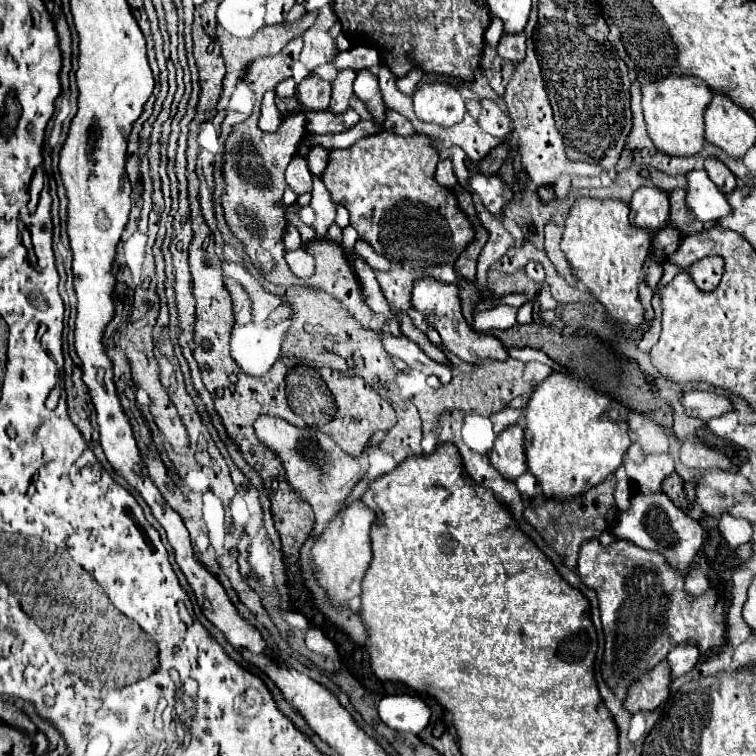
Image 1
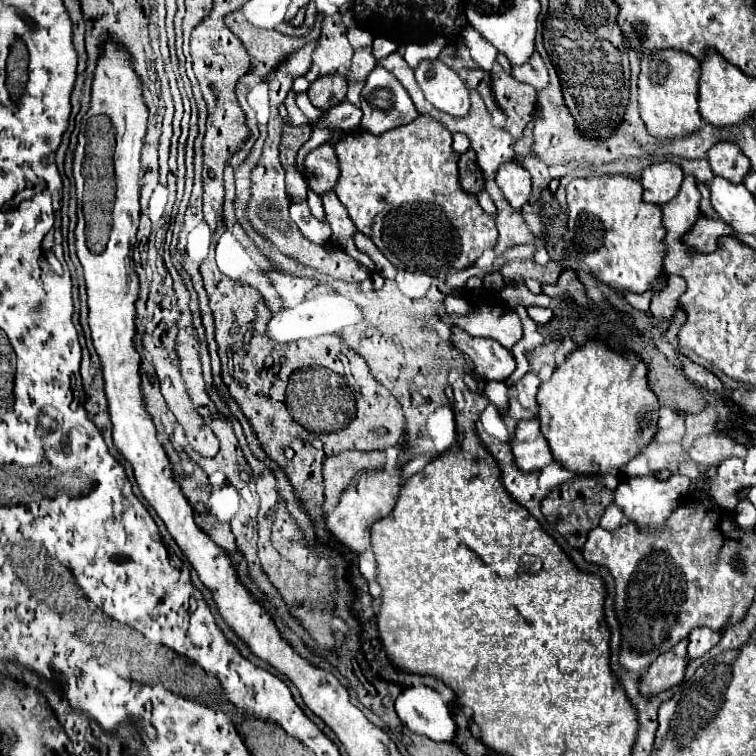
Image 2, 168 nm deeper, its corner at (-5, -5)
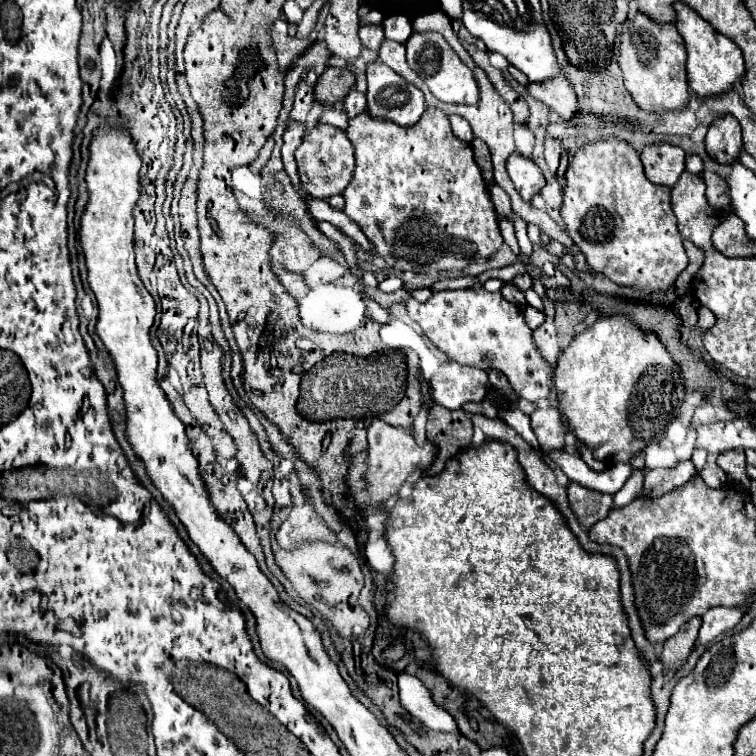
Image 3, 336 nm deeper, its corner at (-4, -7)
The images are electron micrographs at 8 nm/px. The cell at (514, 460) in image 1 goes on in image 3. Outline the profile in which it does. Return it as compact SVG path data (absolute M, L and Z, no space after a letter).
M538 408L530 418L532 418L532 430L538 436L544 452L564 448L568 428L564 428L564 416L560 416L558 408L546 408L546 410Z

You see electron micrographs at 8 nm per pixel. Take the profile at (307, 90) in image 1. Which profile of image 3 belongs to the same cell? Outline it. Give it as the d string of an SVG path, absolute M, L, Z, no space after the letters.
M330 66L320 74L316 88L314 88L314 96L320 104L332 106L348 96L354 82L356 82L356 78L350 68L332 68Z

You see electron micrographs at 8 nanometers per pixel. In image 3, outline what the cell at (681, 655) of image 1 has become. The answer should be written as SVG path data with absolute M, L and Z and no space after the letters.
M710 608L702 616L702 628L700 628L698 640L702 644L708 644L708 642L716 640L722 632L734 628L740 622L742 616L744 614L740 612L740 608Z

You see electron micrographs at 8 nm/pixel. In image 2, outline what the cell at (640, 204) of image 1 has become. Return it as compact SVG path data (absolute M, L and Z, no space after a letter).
M653 164L643 170L641 186L643 186L643 202L663 206L675 198L679 186L683 182L681 168L675 164Z

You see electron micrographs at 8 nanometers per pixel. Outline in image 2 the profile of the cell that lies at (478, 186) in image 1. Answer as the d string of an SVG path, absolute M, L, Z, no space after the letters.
M515 162L503 164L495 176L495 182L513 210L521 210L531 196L531 176Z

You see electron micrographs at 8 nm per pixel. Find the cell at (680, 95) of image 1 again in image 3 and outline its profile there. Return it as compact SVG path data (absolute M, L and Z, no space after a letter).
M642 12L624 20L618 64L622 68L626 88L642 110L680 110L688 104L690 88L686 82L686 48L674 24L656 24Z

